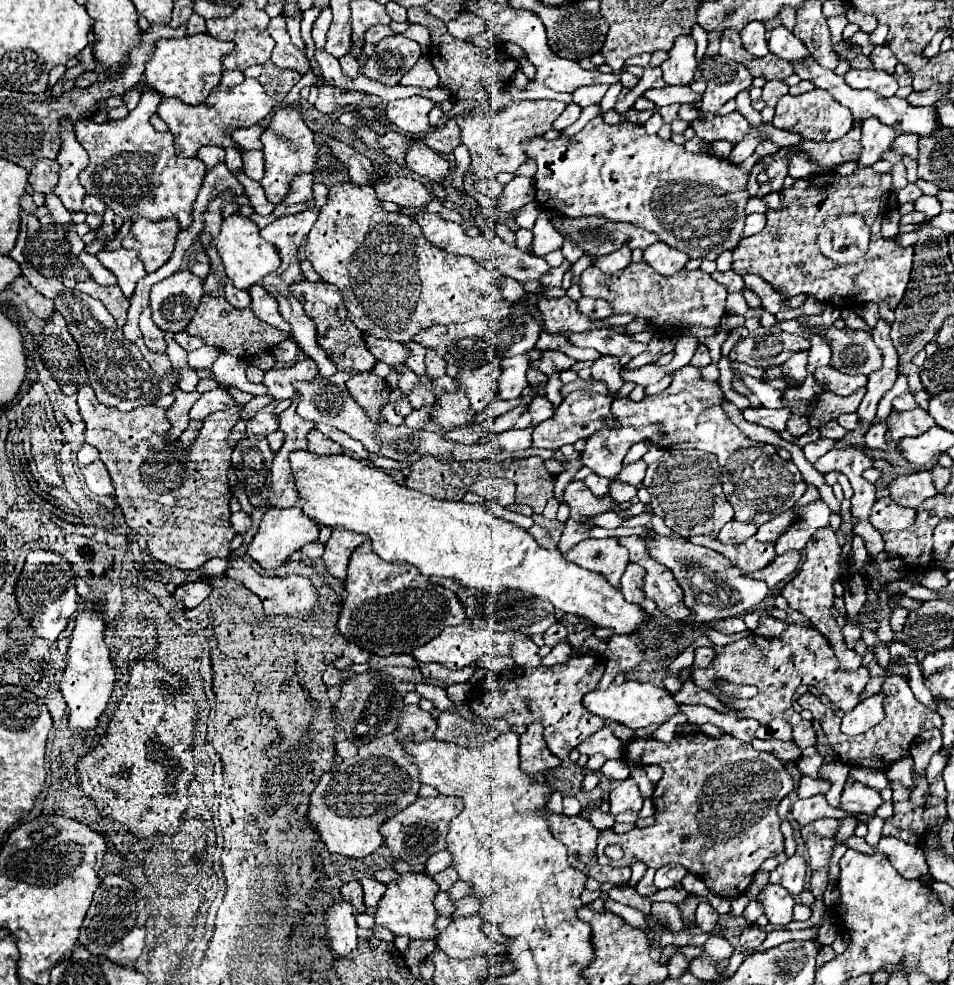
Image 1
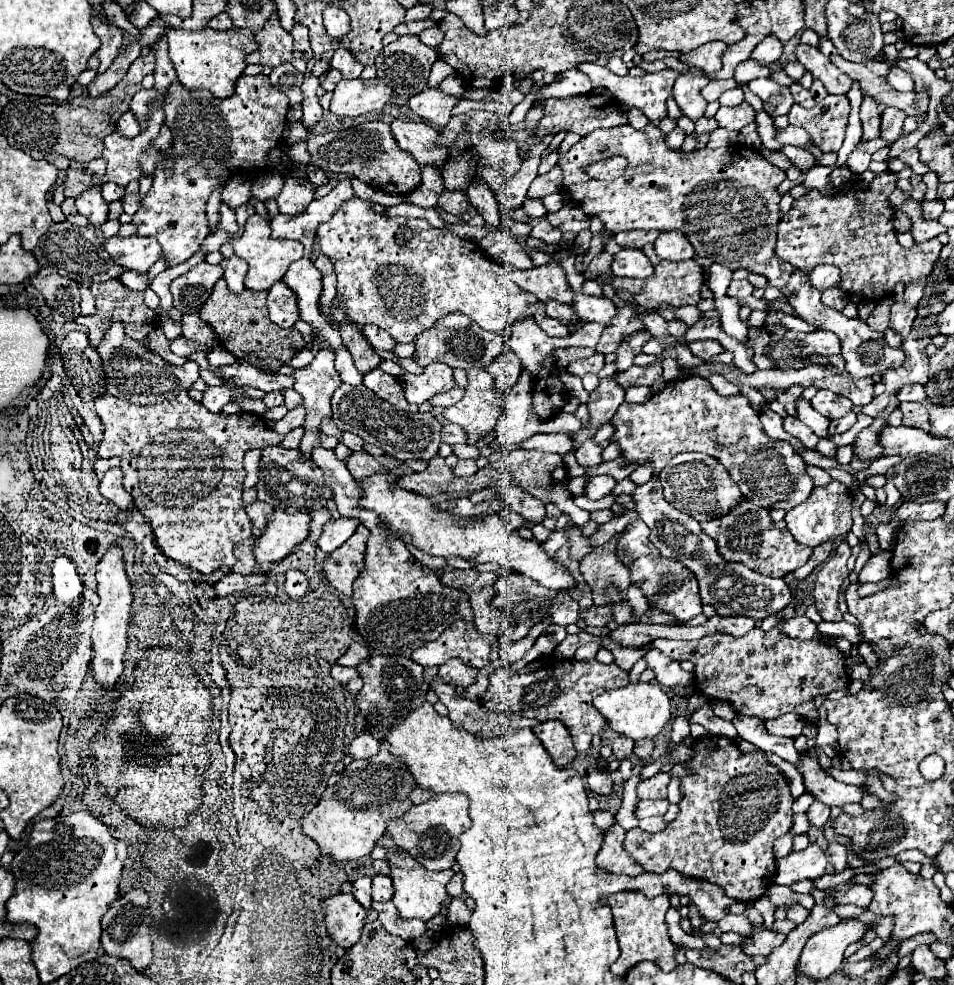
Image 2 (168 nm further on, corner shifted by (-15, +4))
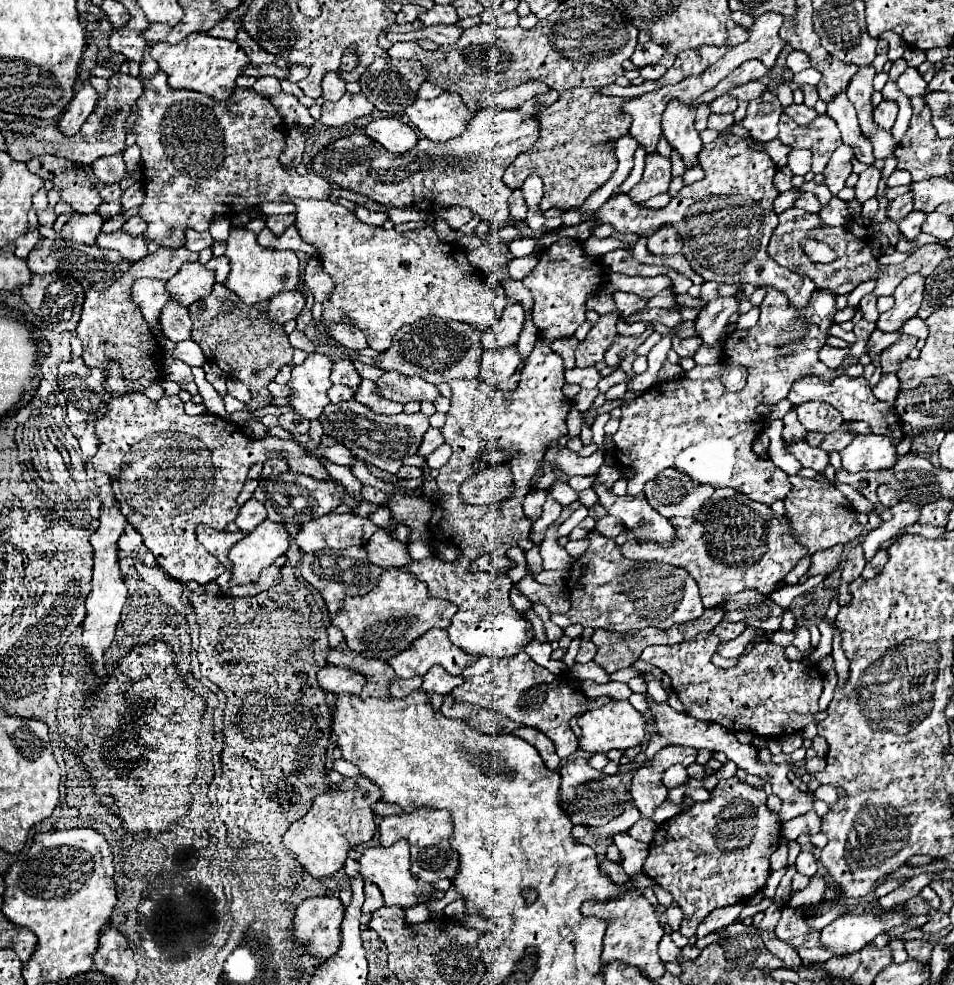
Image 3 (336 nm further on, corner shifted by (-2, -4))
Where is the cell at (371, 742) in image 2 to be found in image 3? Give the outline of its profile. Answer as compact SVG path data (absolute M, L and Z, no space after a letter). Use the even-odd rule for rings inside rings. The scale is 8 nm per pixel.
M343 758L337 760L333 768L335 768L341 776L345 776L345 778L347 778L347 776L349 776L349 778L357 778L357 776L359 776L359 768L357 768L355 764L351 764L351 762L345 762Z

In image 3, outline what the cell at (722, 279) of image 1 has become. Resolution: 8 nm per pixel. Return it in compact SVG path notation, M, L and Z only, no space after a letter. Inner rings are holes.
M735 296L711 300L695 320L697 336L703 340L703 344L719 348L723 340L723 330L729 324L729 316L735 314L737 310L739 310L739 300Z

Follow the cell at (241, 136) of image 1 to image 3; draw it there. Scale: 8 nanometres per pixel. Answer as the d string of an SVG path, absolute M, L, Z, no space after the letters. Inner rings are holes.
M485 108L475 114L461 136L447 142L421 138L407 154L391 154L365 134L341 138L313 158L313 170L339 188L361 192L379 204L417 208L429 214L451 206L465 206L485 222L507 222L511 220L507 204L511 190L505 186L503 174L521 152L531 150L537 138L537 114Z

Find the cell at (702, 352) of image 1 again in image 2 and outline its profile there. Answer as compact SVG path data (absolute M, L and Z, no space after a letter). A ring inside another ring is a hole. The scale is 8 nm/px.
M698 340L698 342L688 344L688 348L690 348L690 352L692 352L694 356L704 358L704 360L710 360L710 358L714 358L714 356L726 352L724 346L720 346L720 342L716 342L716 340Z

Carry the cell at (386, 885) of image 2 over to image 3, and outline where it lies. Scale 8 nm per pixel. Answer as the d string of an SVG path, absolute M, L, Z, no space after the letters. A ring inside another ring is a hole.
M365 882L365 902L363 902L363 912L375 912L383 906L383 896L381 890L377 886L373 886L373 882Z

